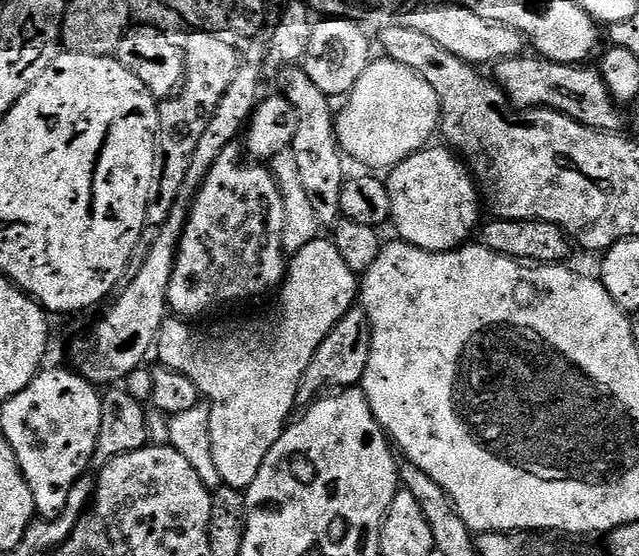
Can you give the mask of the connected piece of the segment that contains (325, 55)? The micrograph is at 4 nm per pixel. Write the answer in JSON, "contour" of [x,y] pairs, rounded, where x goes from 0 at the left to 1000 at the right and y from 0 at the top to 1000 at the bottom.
{"contour":[[[504,32],[491,43],[488,68],[479,85],[476,121],[482,140],[518,176],[540,174],[563,147],[563,133],[579,117],[579,72],[573,67],[574,52],[559,36]]]}

